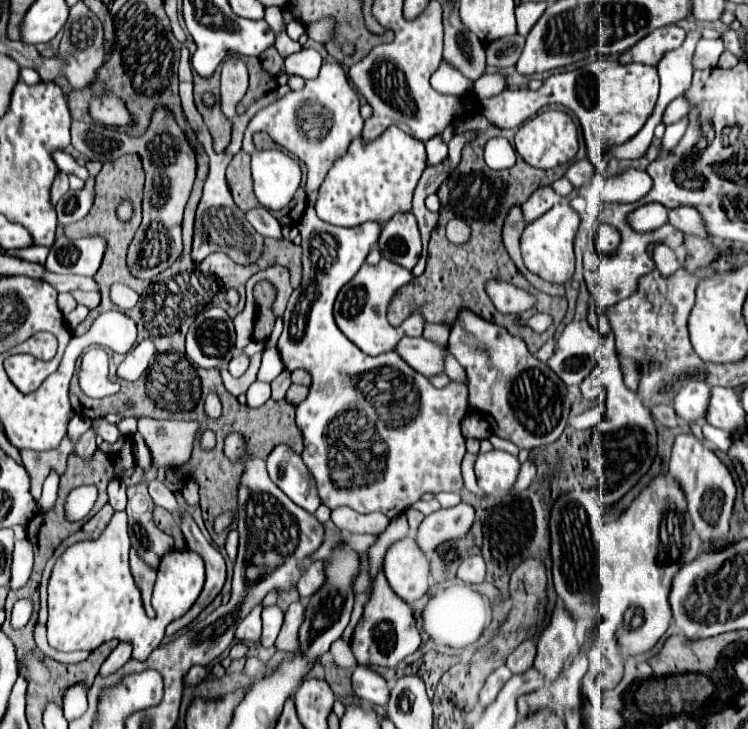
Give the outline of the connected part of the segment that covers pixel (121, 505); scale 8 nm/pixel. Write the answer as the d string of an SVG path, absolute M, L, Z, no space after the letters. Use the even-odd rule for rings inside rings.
M113 481L113 485L109 485L107 491L109 491L109 505L111 505L115 511L123 511L123 509L125 509L125 503L127 503L125 483Z

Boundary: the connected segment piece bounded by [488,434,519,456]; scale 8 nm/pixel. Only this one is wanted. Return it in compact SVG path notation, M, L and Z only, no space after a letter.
M491 434L488 440L495 449L503 449L514 456L517 456L519 453L519 448L513 442L506 439L499 439L495 434Z

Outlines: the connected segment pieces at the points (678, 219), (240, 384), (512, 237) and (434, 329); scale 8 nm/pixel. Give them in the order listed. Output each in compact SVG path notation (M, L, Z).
M689 207L671 209L669 211L669 221L677 229L681 229L685 235L689 235L689 233L701 233L701 237L707 237L705 229L701 229L701 217L697 217L695 209L689 209Z
M255 353L255 355L251 357L251 365L249 365L249 369L247 369L239 379L231 377L231 375L229 375L229 371L223 367L223 369L221 369L221 375L223 375L225 389L227 389L231 395L235 395L235 397L237 397L237 395L241 395L241 393L245 393L245 391L249 389L249 385L257 379L259 363L261 363L261 353Z
M511 207L507 217L505 217L505 223L503 223L503 231L501 231L501 237L503 237L503 245L511 257L511 261L515 263L515 267L519 269L519 273L535 287L533 283L533 273L525 271L525 265L521 261L521 251L519 251L519 237L521 237L521 231L525 229L525 221L521 217L521 209L519 207Z
M427 323L425 325L425 333L423 333L425 339L445 347L447 345L447 339L449 339L449 331L445 329L445 325L433 325L433 323Z

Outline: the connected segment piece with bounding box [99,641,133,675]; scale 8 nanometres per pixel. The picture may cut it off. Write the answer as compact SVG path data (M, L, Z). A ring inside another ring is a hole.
M121 641L117 647L115 647L115 651L107 657L107 661L101 665L101 675L107 675L107 673L113 673L113 671L117 671L119 667L123 667L129 659L131 659L131 643L129 641Z

